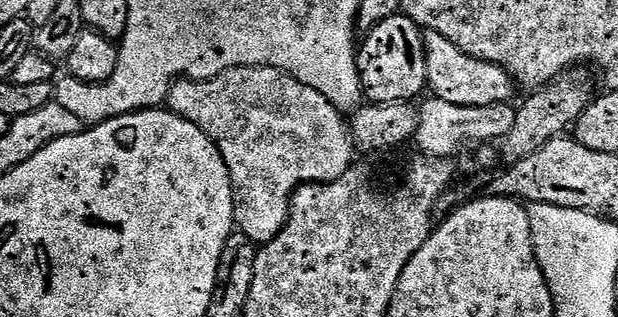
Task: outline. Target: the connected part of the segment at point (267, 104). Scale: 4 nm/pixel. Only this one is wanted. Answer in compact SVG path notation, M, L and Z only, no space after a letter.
M232 68L232 72L220 72L218 84L196 86L192 81L182 81L170 85L168 108L174 116L195 124L214 143L228 174L230 186L262 186L262 202L266 202L266 212L270 218L278 218L272 238L280 234L286 225L286 215L290 212L290 200L294 191L304 184L327 184L352 166L355 149L348 137L348 128L338 128L338 117L330 112L330 107L322 104L318 96L294 88L290 80L274 76L274 72L248 72L246 68Z

